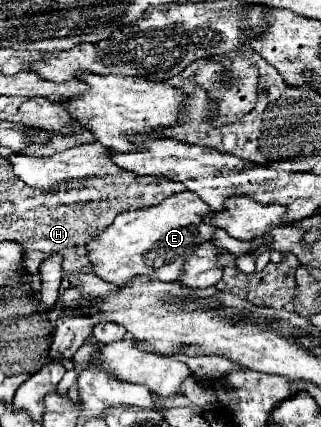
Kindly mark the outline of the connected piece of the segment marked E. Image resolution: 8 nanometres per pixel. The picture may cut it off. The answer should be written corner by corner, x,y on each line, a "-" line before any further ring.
192,191
176,193
152,207
120,213
100,237
86,243
94,273
118,287
128,285
134,277
176,281
182,275
182,261
186,261
202,241
212,239
218,231
214,225
206,225
202,221
206,213
212,213
212,209
208,209
208,205

